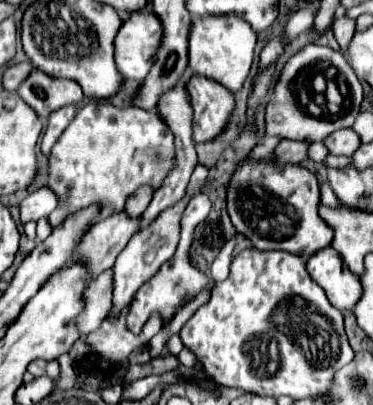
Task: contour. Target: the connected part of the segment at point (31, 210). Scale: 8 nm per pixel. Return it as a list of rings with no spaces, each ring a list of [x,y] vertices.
[[[42,187],[20,203],[20,221],[28,223],[48,217],[56,209],[56,205],[58,205],[58,195],[50,187]]]

